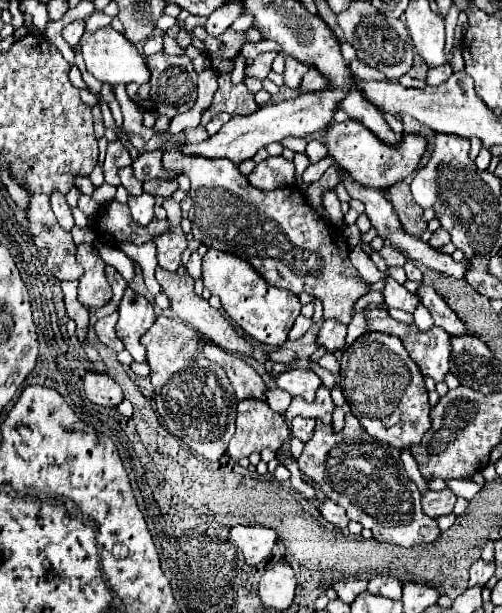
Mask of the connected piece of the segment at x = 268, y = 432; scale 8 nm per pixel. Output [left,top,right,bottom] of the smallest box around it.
[228,400,290,460]

